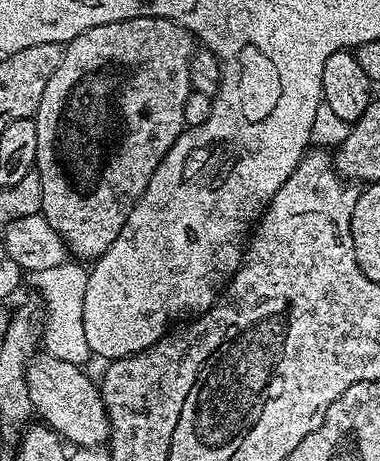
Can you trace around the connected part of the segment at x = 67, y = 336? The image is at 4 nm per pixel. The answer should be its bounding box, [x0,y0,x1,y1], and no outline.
[30,262,90,365]

